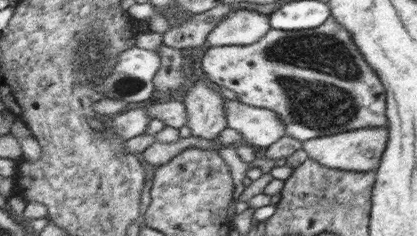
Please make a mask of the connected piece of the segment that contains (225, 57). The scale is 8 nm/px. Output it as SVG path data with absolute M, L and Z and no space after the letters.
M332 16L313 29L272 29L253 45L209 47L202 58L202 71L226 92L237 94L241 102L276 111L285 122L287 135L301 143L365 127L387 127L387 93L384 86L376 72L365 63L349 32Z

